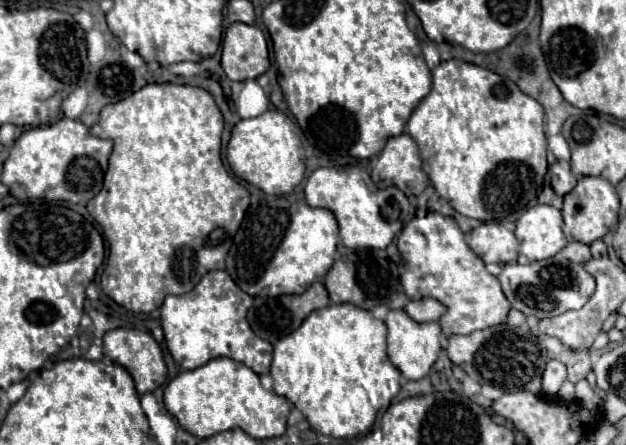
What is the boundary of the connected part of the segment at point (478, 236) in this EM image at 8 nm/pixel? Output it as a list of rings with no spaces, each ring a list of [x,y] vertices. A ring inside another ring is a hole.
[[[488,221],[470,231],[468,245],[484,263],[510,263],[518,257],[520,241],[504,225]]]

